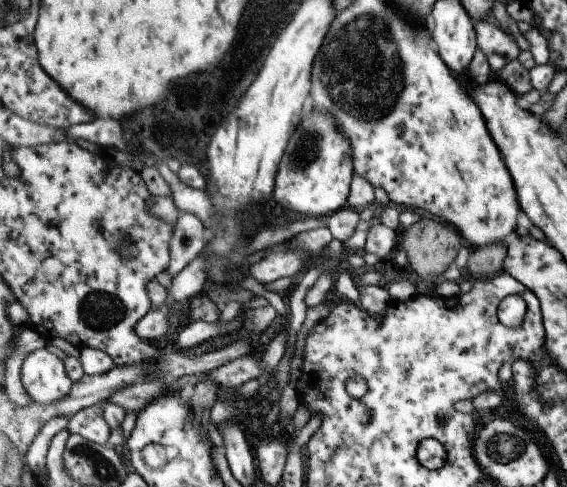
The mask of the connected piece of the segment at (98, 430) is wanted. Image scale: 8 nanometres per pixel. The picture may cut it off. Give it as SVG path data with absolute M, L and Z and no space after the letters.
M93 405L74 414L68 428L71 434L80 434L102 445L107 445L111 438L112 428L101 405Z

